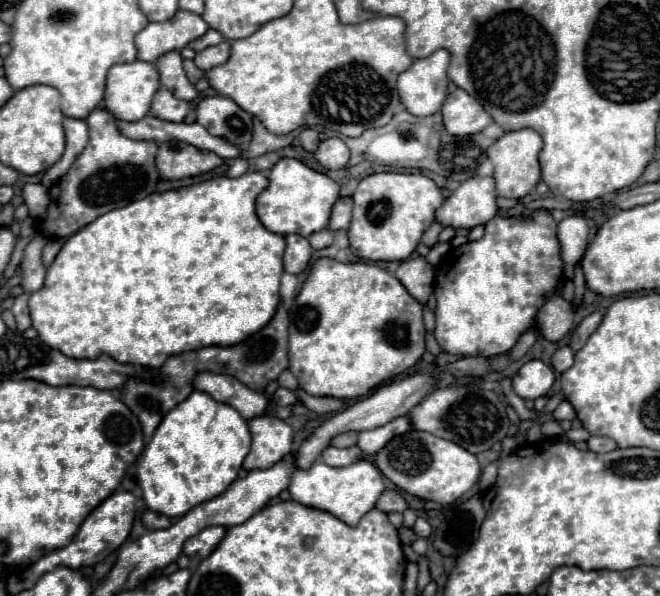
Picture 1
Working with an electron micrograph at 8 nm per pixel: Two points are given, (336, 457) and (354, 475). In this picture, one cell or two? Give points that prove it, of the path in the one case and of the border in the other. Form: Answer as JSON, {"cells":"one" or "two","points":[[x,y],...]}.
{"cells":"two","points":[[318,459],[322,463],[326,463],[326,465],[331,465],[332,467],[349,467],[350,465],[356,463],[356,461],[361,461],[363,459]]}

